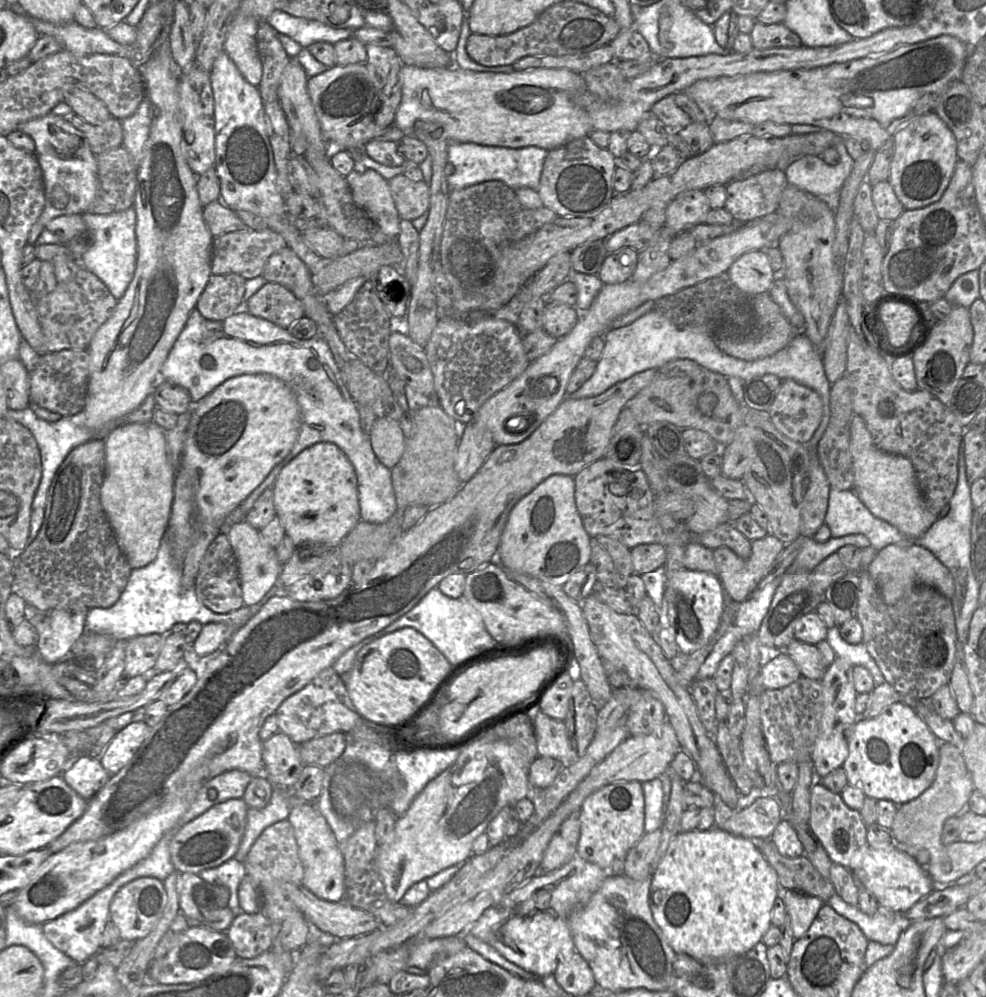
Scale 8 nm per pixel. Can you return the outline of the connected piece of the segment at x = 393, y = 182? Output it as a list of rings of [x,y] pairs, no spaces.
[[[404,174],[388,181],[400,219],[413,221],[429,210],[430,189],[424,181],[412,181]]]

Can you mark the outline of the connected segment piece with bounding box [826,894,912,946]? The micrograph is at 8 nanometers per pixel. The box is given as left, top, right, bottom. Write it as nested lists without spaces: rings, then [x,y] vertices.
[[[835,894],[827,902],[838,914],[854,922],[865,934],[868,941],[895,946],[903,931],[911,924],[904,913],[878,906],[873,915],[863,913],[858,906],[846,903]]]

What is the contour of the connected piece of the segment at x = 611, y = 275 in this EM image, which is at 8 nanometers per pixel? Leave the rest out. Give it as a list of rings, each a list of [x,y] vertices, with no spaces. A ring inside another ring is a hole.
[[[623,248],[608,254],[598,272],[599,279],[603,284],[618,284],[629,280],[636,269],[638,253],[633,248]]]

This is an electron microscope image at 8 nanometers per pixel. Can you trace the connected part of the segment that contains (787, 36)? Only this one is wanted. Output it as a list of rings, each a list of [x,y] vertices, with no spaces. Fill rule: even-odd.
[[[756,20],[751,30],[752,47],[767,48],[796,48],[802,45],[799,36],[783,23],[763,24]]]

